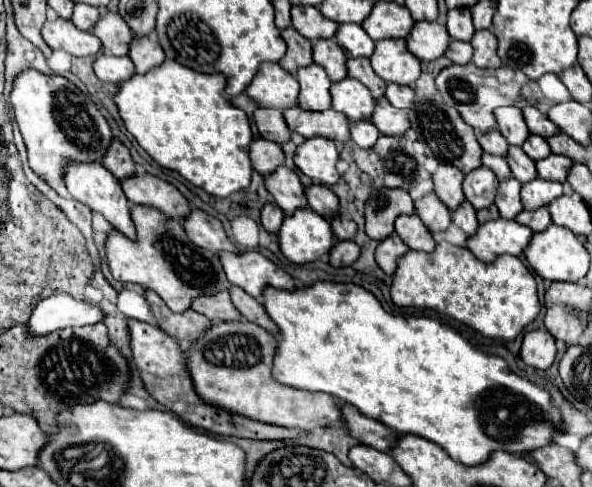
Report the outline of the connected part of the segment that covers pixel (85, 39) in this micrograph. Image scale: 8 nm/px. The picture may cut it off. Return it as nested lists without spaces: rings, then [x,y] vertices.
[[[54,19],[46,21],[42,27],[42,39],[50,49],[62,49],[74,57],[98,55],[102,45],[100,39],[90,31],[80,31],[72,21]]]

